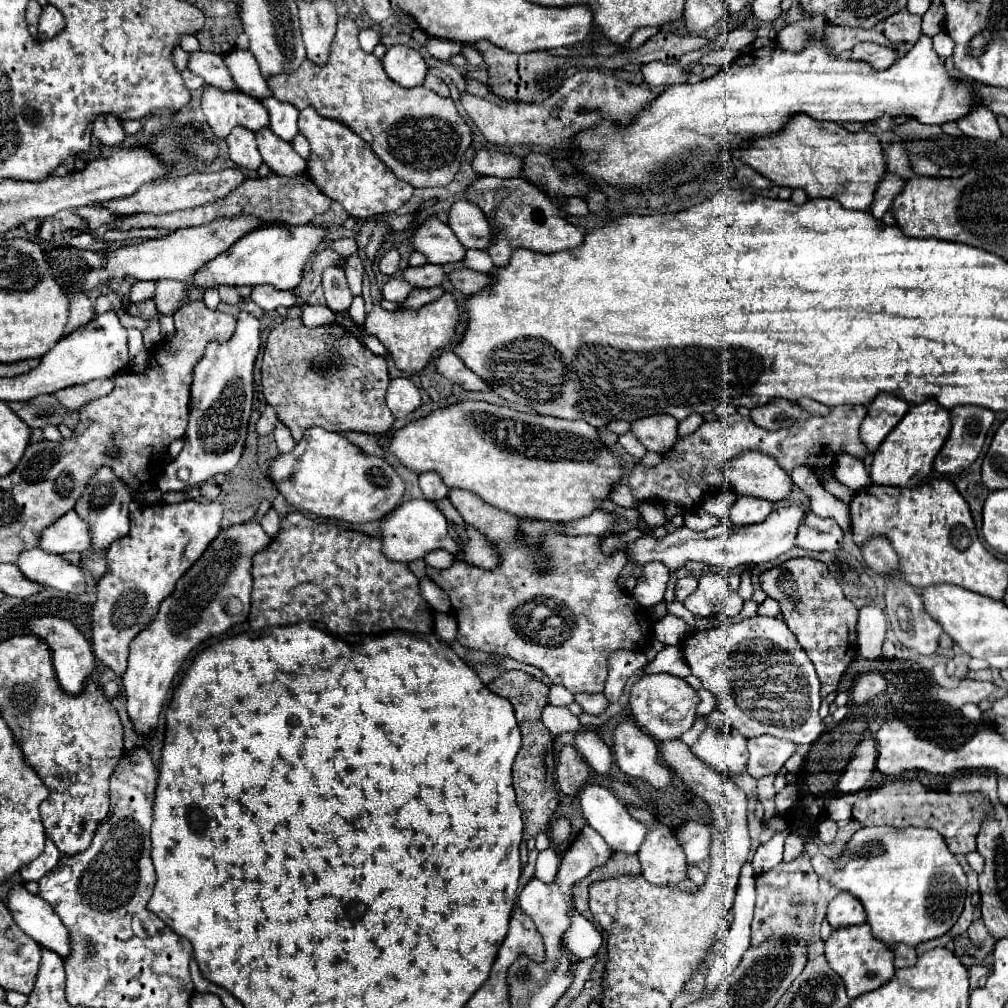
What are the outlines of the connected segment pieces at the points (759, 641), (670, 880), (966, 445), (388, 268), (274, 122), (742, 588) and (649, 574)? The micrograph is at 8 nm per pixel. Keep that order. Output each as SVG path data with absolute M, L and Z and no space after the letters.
M753 615L733 625L693 631L683 643L683 655L691 667L691 673L701 679L703 689L715 695L717 709L743 737L749 739L757 735L773 735L793 743L813 743L825 731L825 725L817 715L821 705L819 679L815 675L813 663L783 619Z
M629 809L629 813L649 829L639 851L643 877L653 885L679 885L685 881L689 865L685 863L675 831L657 821L652 810Z
M975 405L953 407L949 413L953 429L941 455L937 455L933 469L941 475L959 475L979 457L995 413Z
M393 249L393 251L387 251L381 259L381 273L385 275L393 275L399 271L399 253Z
M275 97L261 99L265 109L269 111L269 129L279 135L285 141L291 141L295 135L299 135L299 109L277 101Z
M745 573L745 575L743 575L743 579L741 579L741 583L739 583L739 589L737 589L737 593L741 593L743 601L749 601L749 599L753 597L753 585L751 585L751 573Z
M661 561L645 563L643 569L641 569L639 583L637 583L637 587L633 589L631 595L643 607L657 605L657 603L663 601L667 581L669 581L669 569L663 567Z

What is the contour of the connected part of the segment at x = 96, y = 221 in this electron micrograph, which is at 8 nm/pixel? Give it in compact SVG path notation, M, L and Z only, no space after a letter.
M81 207L81 209L77 209L77 213L89 223L91 229L97 229L103 223L111 223L111 221L115 221L119 217L119 215L113 215L111 211L99 209L99 207Z

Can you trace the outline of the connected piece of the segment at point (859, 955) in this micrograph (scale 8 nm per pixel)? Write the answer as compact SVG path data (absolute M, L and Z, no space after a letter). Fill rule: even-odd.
M869 923L835 929L829 935L829 939L825 941L825 957L827 957L829 965L831 965L831 969L843 979L849 999L881 987L895 973L893 953L889 951L889 947L883 941L873 937Z

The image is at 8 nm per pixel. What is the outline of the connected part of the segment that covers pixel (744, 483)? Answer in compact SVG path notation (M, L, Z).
M749 451L731 459L725 477L737 495L753 495L769 501L783 501L795 487L791 475L769 455Z

